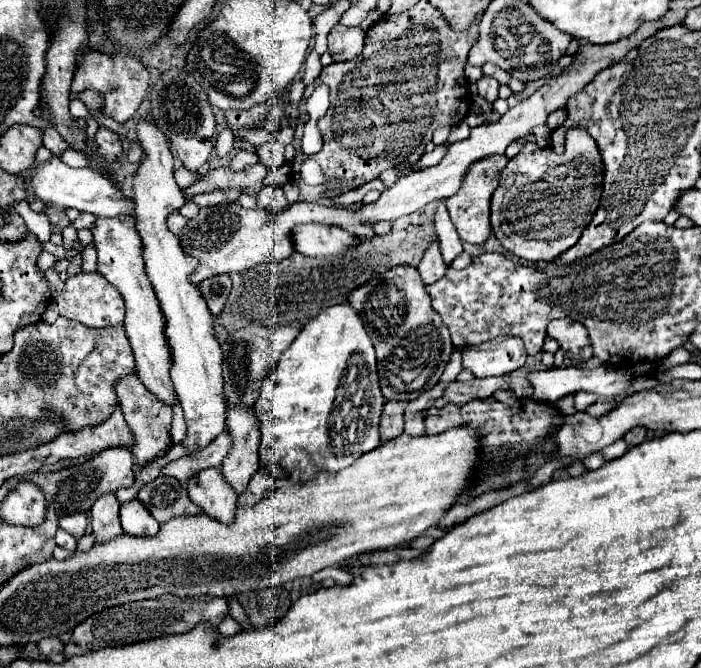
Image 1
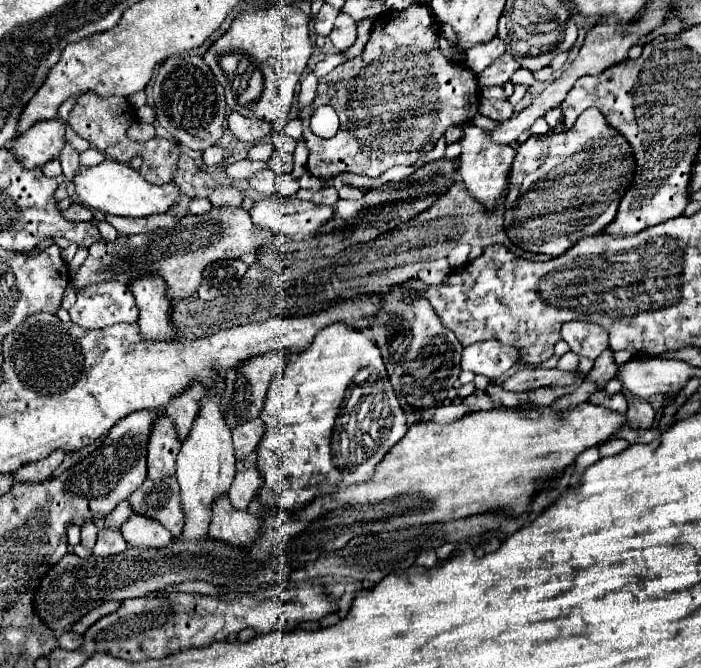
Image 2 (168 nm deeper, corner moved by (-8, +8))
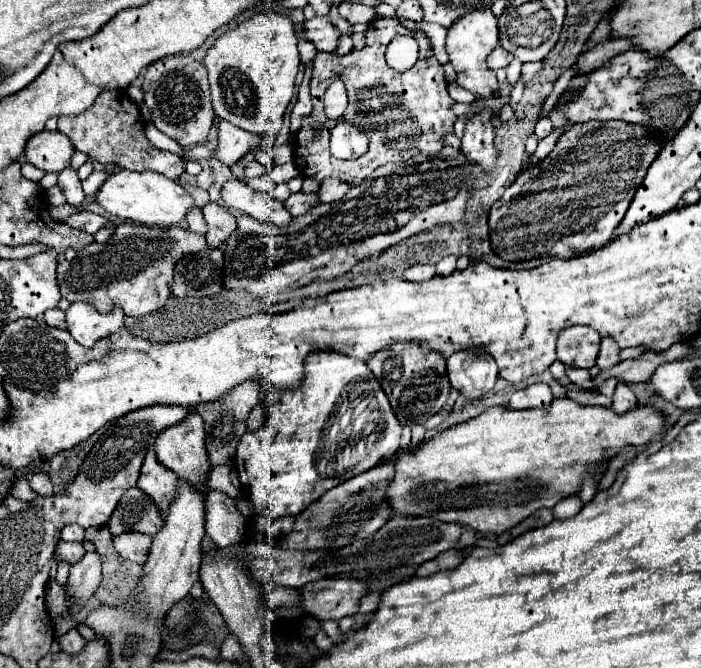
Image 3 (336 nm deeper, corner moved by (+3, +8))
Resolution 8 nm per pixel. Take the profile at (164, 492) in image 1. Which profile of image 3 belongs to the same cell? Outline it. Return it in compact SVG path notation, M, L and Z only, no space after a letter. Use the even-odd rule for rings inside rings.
M135 486L135 488L129 488L125 496L121 496L109 520L109 530L113 536L123 532L143 532L143 534L155 536L161 524L163 524L163 516L157 504L143 490Z

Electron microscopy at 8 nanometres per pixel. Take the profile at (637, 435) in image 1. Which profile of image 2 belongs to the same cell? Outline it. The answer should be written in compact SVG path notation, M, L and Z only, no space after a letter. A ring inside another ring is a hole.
M632 398L632 400L628 400L626 416L628 416L628 420L632 420L630 426L634 426L634 428L652 428L656 412L646 400Z

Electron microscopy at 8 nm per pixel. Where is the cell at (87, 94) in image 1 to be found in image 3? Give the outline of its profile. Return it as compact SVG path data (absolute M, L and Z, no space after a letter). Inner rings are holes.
M103 92L91 108L77 116L59 116L59 132L69 136L73 146L83 154L103 164L119 164L125 170L145 172L153 170L171 180L177 180L185 172L185 162L173 152L153 148L145 138L145 126L137 104L125 92Z

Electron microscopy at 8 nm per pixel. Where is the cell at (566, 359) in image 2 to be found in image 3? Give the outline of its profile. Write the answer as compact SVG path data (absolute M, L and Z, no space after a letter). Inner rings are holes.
M567 366L567 378L575 384L579 384L581 388L591 388L591 376L587 370L581 370L581 368L573 368L573 366Z

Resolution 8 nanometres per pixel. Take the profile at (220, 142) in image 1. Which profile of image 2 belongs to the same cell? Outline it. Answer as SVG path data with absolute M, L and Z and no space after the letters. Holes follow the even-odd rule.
M212 146L210 150L204 152L202 160L204 160L206 166L218 166L218 164L222 164L222 160L224 160L224 150L222 150L220 146Z

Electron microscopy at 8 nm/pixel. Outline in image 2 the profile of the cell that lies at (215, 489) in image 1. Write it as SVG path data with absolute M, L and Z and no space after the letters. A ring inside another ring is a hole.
M222 496L212 504L212 522L208 536L216 542L232 546L250 546L256 542L260 526L260 516L232 508L228 496Z

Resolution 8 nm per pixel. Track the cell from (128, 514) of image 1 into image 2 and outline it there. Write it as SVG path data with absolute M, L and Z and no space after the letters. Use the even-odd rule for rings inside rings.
M132 514L120 530L124 540L134 548L164 548L172 542L172 534L164 526L140 514Z

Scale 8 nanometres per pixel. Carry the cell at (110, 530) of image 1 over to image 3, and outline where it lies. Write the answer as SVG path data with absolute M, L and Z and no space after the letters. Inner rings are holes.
M97 550L85 552L85 556L71 566L71 574L67 582L73 600L71 610L79 610L93 596L93 592L101 582L101 568L103 568L103 560Z

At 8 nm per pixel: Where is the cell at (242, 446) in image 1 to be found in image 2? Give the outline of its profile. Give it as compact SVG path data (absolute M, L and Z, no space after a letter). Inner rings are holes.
M252 452L246 460L238 462L234 482L228 490L228 500L234 508L246 510L254 494L260 490L262 478L260 472L256 472L256 452Z

